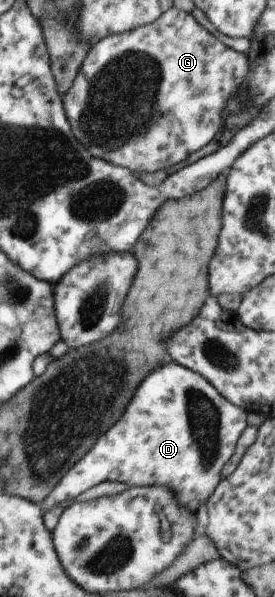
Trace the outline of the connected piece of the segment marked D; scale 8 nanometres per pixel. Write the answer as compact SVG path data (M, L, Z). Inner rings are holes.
M176 363L162 365L142 381L122 419L96 441L96 445L86 457L82 457L63 475L40 503L41 507L45 511L62 503L70 504L90 487L104 482L120 482L128 488L136 485L168 487L178 495L178 501L184 507L197 513L198 507L206 504L210 493L214 493L223 478L221 471L236 451L237 441L247 426L246 419L247 412L220 395L199 373Z

